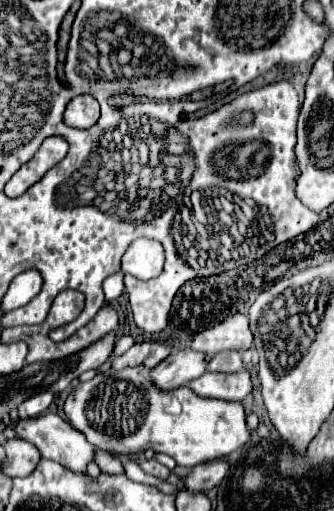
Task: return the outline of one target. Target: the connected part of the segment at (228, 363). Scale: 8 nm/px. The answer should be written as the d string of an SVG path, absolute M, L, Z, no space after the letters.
M221 352L217 354L209 366L207 366L207 372L237 372L241 368L241 354L239 352Z

